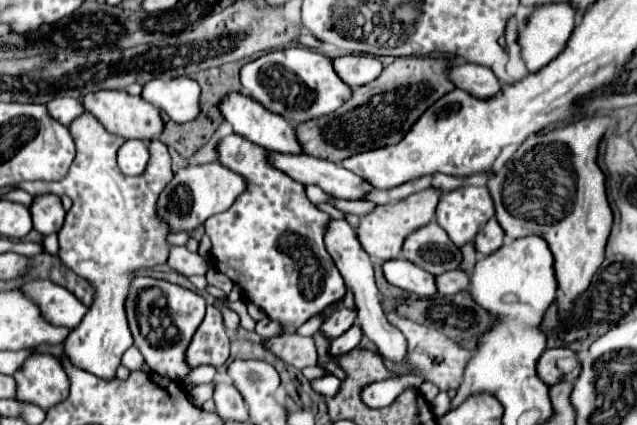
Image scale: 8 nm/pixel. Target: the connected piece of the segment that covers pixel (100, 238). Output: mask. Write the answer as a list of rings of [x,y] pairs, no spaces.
[[[89,113],[73,119],[69,131],[77,145],[77,155],[71,163],[69,175],[57,183],[19,183],[17,189],[27,191],[29,195],[69,195],[73,201],[73,207],[59,231],[59,259],[77,275],[85,277],[97,293],[83,323],[65,339],[65,355],[75,367],[111,381],[121,365],[123,353],[133,345],[125,317],[125,299],[133,273],[141,267],[165,263],[169,255],[169,245],[165,241],[167,223],[159,223],[157,199],[163,187],[173,179],[171,157],[167,147],[153,139],[149,143],[151,157],[165,159],[167,155],[167,165],[149,165],[149,171],[143,175],[127,177],[117,167],[117,151],[125,139],[111,135]]]

